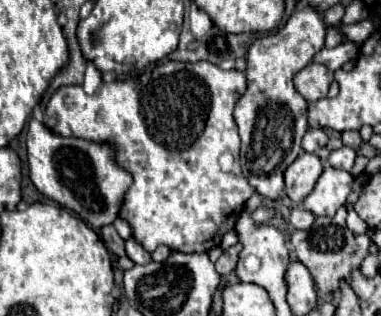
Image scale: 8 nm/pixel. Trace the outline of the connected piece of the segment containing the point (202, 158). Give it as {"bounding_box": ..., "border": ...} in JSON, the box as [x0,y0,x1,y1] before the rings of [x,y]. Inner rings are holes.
{"bounding_box":[44,61,254,253],"border":[[[164,61],[160,67],[156,65],[150,65],[146,71],[142,73],[136,73],[132,75],[130,79],[120,79],[120,81],[102,81],[100,83],[100,89],[94,93],[94,95],[86,95],[86,91],[80,87],[80,85],[64,85],[60,89],[56,89],[56,93],[50,97],[48,105],[46,105],[46,111],[44,111],[44,125],[54,131],[54,133],[60,133],[62,137],[78,137],[78,139],[86,139],[86,141],[94,141],[94,143],[108,143],[114,147],[114,155],[116,155],[116,163],[126,169],[134,183],[130,185],[130,189],[124,193],[124,203],[122,203],[122,209],[120,209],[120,217],[124,221],[128,221],[128,225],[132,227],[132,235],[134,239],[148,251],[152,253],[156,247],[160,245],[166,245],[170,247],[172,251],[178,251],[178,253],[206,253],[214,247],[220,245],[222,237],[234,229],[236,225],[236,219],[238,215],[242,213],[246,201],[252,197],[254,189],[248,185],[248,179],[242,175],[242,169],[240,169],[240,159],[238,159],[238,151],[240,151],[240,137],[238,137],[238,127],[234,123],[234,117],[232,117],[232,111],[234,111],[234,105],[236,101],[240,99],[240,95],[244,93],[246,89],[246,77],[244,73],[236,71],[236,69],[230,69],[230,71],[224,71],[220,69],[218,65],[210,63],[210,61],[198,61],[198,63],[180,63],[180,61]],[[222,153],[232,153],[234,157],[234,165],[230,171],[222,171],[220,167],[220,155]]]}

